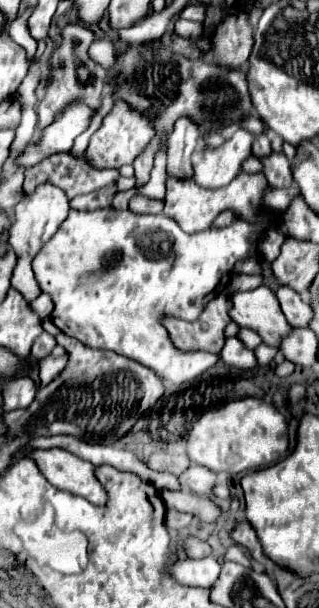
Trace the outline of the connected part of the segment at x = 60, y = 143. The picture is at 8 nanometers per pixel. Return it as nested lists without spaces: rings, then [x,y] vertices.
[[[82,103],[70,105],[66,113],[58,115],[58,119],[44,129],[40,141],[30,141],[24,155],[20,157],[20,165],[28,167],[34,165],[34,161],[42,161],[42,157],[48,157],[50,153],[60,153],[60,151],[70,151],[74,139],[90,125],[90,109]]]

